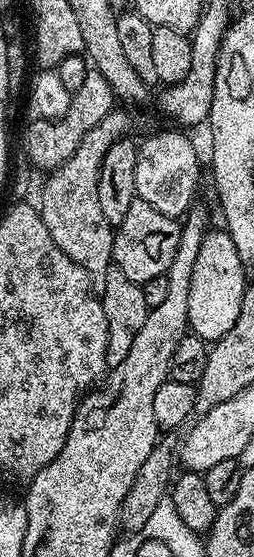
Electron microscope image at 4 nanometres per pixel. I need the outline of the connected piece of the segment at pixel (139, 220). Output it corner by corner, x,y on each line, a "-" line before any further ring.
138,200
128,210
123,224
115,227
112,261
125,273
127,280
138,284
155,280
155,276
165,276
175,260
175,254
179,252
181,227
178,219
164,215
151,204

